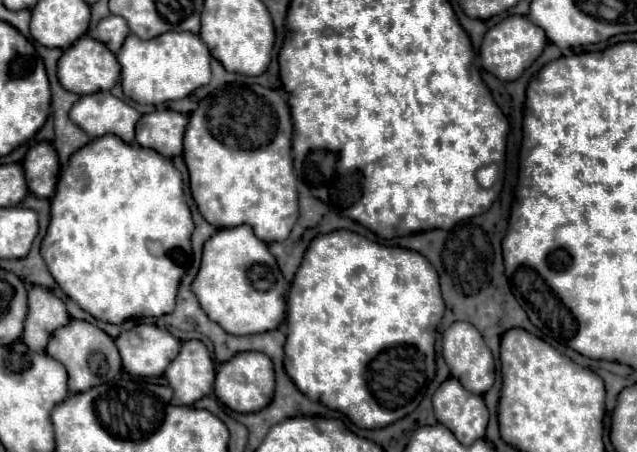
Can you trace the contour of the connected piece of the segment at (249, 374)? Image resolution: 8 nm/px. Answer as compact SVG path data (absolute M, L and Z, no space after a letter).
M254 351L236 353L230 361L218 367L214 393L228 409L236 413L254 413L264 409L274 395L274 367L270 357L264 353L254 353Z

